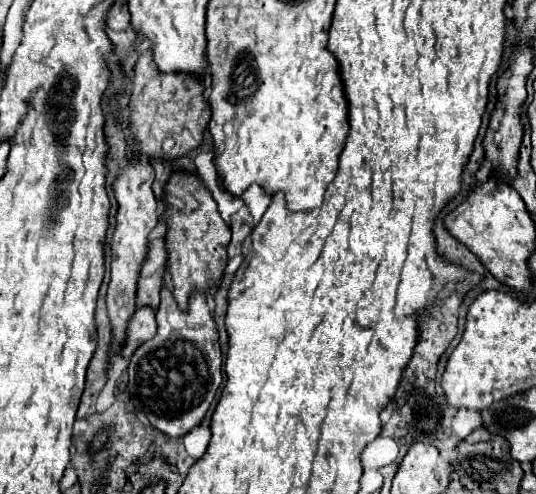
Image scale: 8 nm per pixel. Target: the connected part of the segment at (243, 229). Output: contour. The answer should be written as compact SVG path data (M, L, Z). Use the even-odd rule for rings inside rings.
M246 206L240 208L236 214L232 214L230 228L232 228L232 240L230 240L230 246L228 246L228 256L234 258L234 256L242 254L242 242L254 230L254 218L250 216Z

